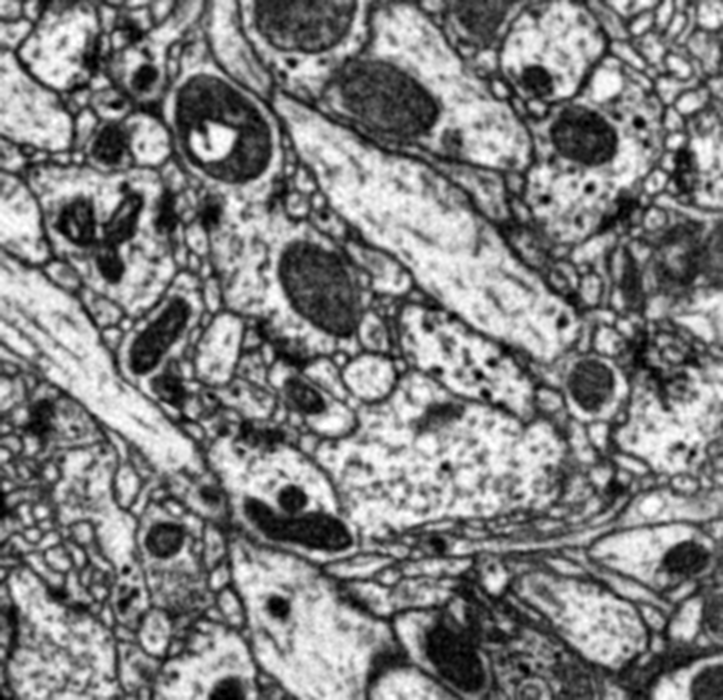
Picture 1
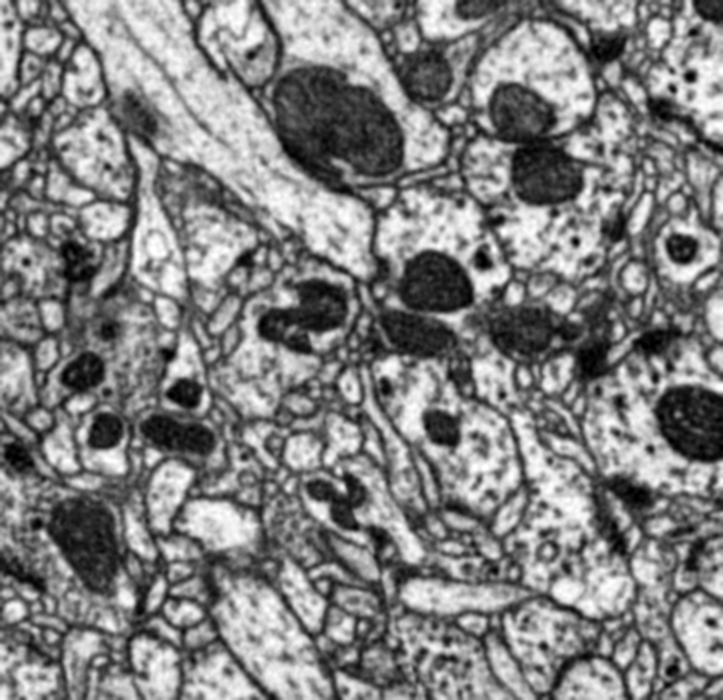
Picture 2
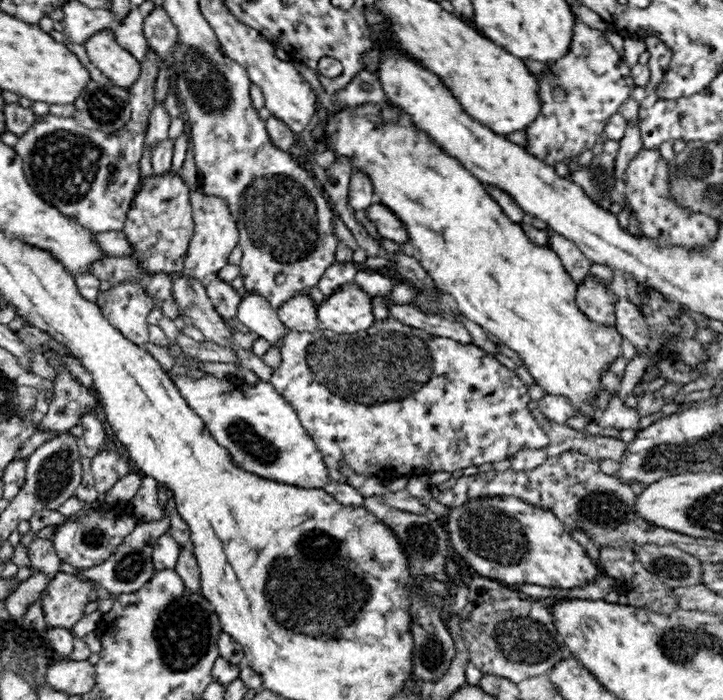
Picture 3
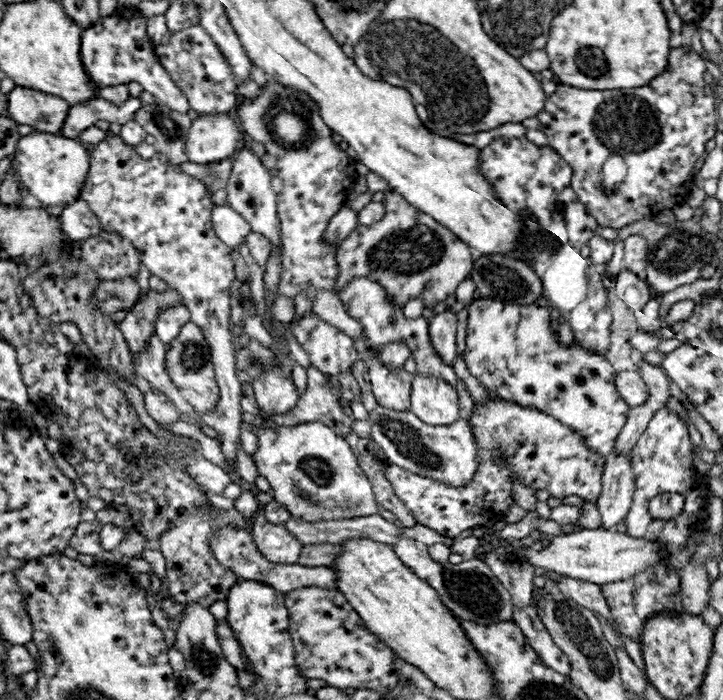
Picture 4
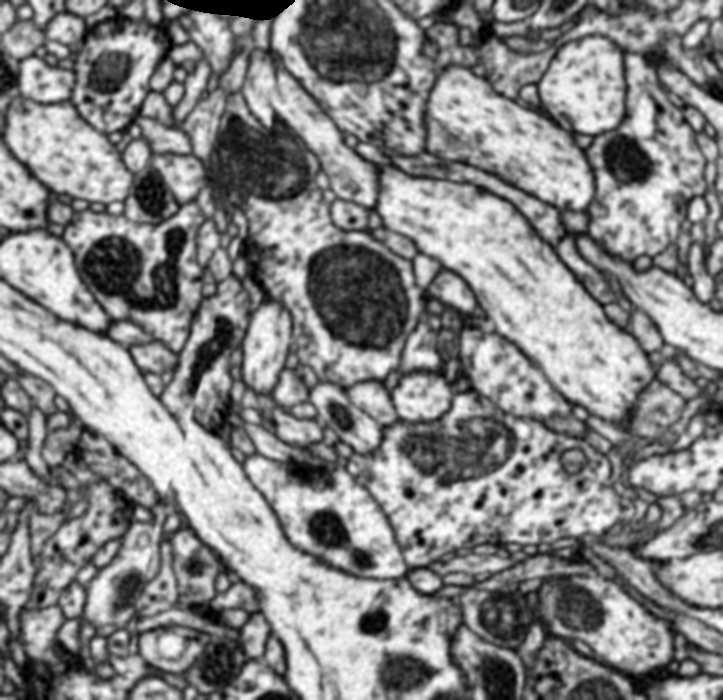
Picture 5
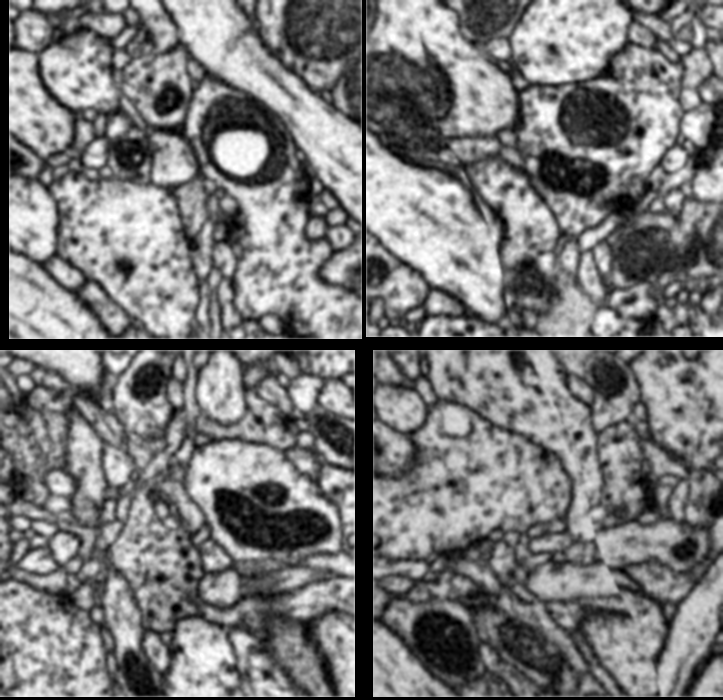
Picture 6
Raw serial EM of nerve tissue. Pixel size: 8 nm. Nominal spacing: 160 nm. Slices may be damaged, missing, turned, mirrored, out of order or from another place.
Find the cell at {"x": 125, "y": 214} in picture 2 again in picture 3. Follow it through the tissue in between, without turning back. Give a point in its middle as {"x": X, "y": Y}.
{"x": 101, "y": 48}

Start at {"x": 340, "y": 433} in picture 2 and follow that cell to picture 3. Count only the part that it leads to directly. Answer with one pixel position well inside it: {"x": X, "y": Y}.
{"x": 348, "y": 311}

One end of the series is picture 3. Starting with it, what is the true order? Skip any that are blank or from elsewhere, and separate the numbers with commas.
3, 5, 1, 6, 4, 2

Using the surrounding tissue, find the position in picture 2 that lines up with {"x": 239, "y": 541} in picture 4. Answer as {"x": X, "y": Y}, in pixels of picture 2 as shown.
{"x": 141, "y": 607}

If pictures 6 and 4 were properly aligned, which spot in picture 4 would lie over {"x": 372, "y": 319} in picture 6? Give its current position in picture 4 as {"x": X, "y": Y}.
{"x": 416, "y": 297}

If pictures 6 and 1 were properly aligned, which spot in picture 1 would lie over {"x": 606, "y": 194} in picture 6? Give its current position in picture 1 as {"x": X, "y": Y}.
{"x": 597, "y": 213}

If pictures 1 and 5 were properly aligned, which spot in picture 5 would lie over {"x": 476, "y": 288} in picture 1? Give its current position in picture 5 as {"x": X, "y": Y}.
{"x": 536, "y": 314}

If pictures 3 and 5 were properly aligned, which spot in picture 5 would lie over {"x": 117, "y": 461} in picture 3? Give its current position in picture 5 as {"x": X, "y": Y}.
{"x": 195, "y": 557}

